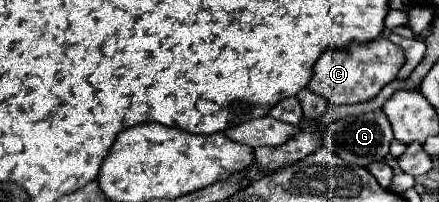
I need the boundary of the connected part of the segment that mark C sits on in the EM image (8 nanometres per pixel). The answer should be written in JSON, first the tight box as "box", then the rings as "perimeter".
{"box":[307,36,405,106],"perimeter":[[[379,36],[367,44],[351,44],[345,50],[325,52],[315,64],[315,74],[307,88],[323,96],[331,106],[341,104],[361,104],[369,102],[379,94],[379,90],[397,78],[397,72],[405,64],[405,54],[391,40]]]}

